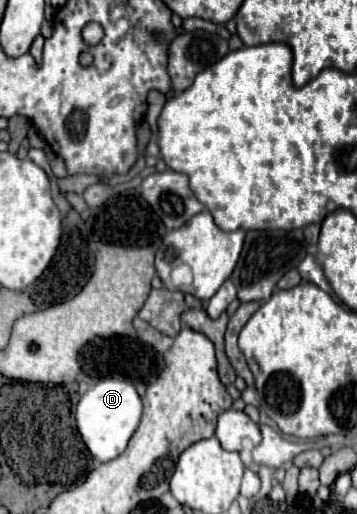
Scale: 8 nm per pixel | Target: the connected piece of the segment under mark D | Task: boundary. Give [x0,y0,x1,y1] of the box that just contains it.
[75,377,143,461]

